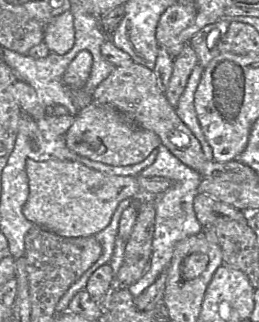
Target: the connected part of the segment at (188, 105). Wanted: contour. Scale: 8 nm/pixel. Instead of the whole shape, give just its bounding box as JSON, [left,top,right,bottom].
[174,63,213,160]

